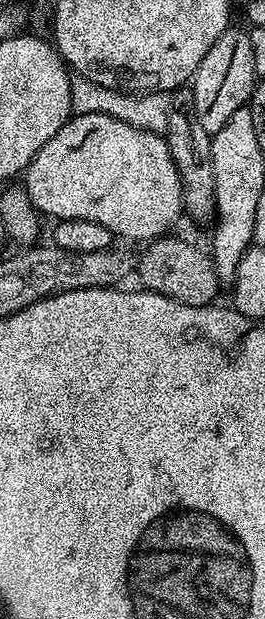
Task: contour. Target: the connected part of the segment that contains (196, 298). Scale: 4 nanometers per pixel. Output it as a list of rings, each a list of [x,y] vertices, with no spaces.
[[[164,236],[156,238],[142,247],[143,255],[137,258],[137,278],[141,283],[144,291],[160,294],[166,298],[172,298],[178,302],[184,302],[190,306],[210,306],[216,301],[215,298],[219,294],[221,288],[221,281],[215,271],[215,266],[212,262],[212,255],[202,250],[199,246],[194,246],[191,242],[186,242],[183,238],[171,238],[172,236]]]

